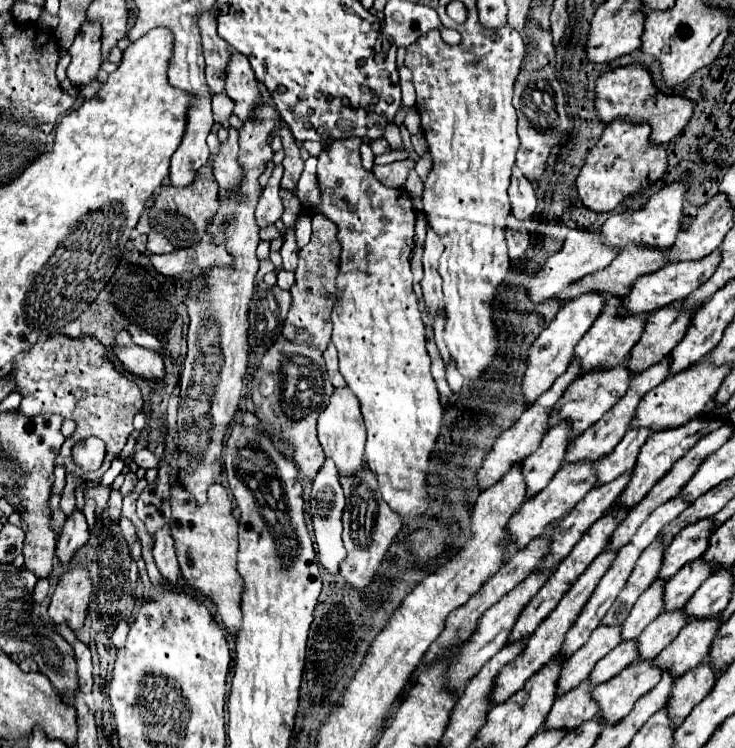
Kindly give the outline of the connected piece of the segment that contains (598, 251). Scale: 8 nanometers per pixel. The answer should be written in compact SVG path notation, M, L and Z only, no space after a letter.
M571 230L567 234L567 240L563 244L563 248L559 252L555 252L543 266L539 272L535 272L535 276L525 284L525 292L529 296L531 302L545 302L553 296L559 294L559 290L567 284L573 284L577 280L581 280L587 274L599 272L603 268L607 268L613 260L613 256L617 256L617 252L613 252L611 248L605 248L601 244L601 238L597 236L597 232L587 232L587 230Z

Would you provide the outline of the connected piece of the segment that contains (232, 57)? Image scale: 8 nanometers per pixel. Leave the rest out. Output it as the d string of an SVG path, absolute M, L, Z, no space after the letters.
M231 50L225 66L225 94L233 100L233 114L241 120L247 120L251 116L251 108L261 100L257 78L253 76L249 60L235 50Z

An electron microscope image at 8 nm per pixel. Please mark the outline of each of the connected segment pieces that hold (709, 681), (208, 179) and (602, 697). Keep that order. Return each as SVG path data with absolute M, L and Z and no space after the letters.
M701 664L697 670L681 676L681 680L675 680L669 700L665 704L669 710L671 728L677 728L683 724L685 716L689 716L693 706L699 704L711 692L715 680L717 680L717 674L709 664Z
M209 164L205 168L197 170L195 180L185 186L185 188L175 188L175 186L161 186L159 194L153 196L153 200L147 206L149 222L153 228L165 234L165 238L175 246L175 248L187 248L197 244L207 232L207 224L211 216L217 212L217 182L213 180L213 172Z
M631 664L621 676L609 680L609 684L595 688L591 698L599 706L603 724L617 724L625 718L635 700L645 696L659 680L661 672L653 672L653 664Z

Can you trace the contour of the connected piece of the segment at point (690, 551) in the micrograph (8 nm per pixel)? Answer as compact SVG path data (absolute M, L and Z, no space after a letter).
M703 520L703 524L693 524L693 528L685 528L685 532L681 532L681 536L677 536L677 540L673 540L673 544L665 548L663 564L659 568L657 578L669 580L685 564L691 564L693 560L697 560L705 552L711 532L713 532L711 520Z

